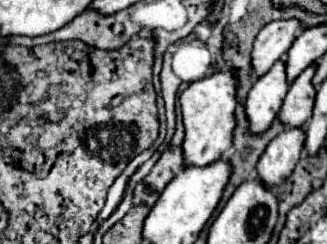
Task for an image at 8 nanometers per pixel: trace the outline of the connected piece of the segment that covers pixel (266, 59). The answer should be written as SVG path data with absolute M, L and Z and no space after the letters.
M279 19L267 23L253 45L251 61L257 75L263 75L271 69L271 65L289 51L291 43L295 41L297 31L301 29L301 21L297 19Z

